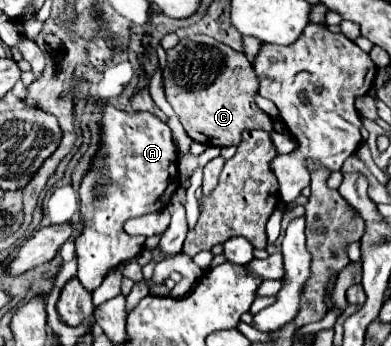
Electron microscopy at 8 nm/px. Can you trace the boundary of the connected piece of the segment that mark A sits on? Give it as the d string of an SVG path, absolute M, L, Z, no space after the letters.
M101 104L101 142L99 148L91 160L89 170L81 178L79 196L81 196L81 224L83 230L75 238L75 256L79 262L77 278L83 282L87 290L95 290L105 274L119 266L125 260L137 258L143 250L145 236L129 236L123 230L123 224L131 218L139 218L151 212L157 212L165 208L171 200L171 194L179 188L179 176L177 176L177 146L173 142L171 128L161 122L151 112L125 112L115 108L113 104Z

